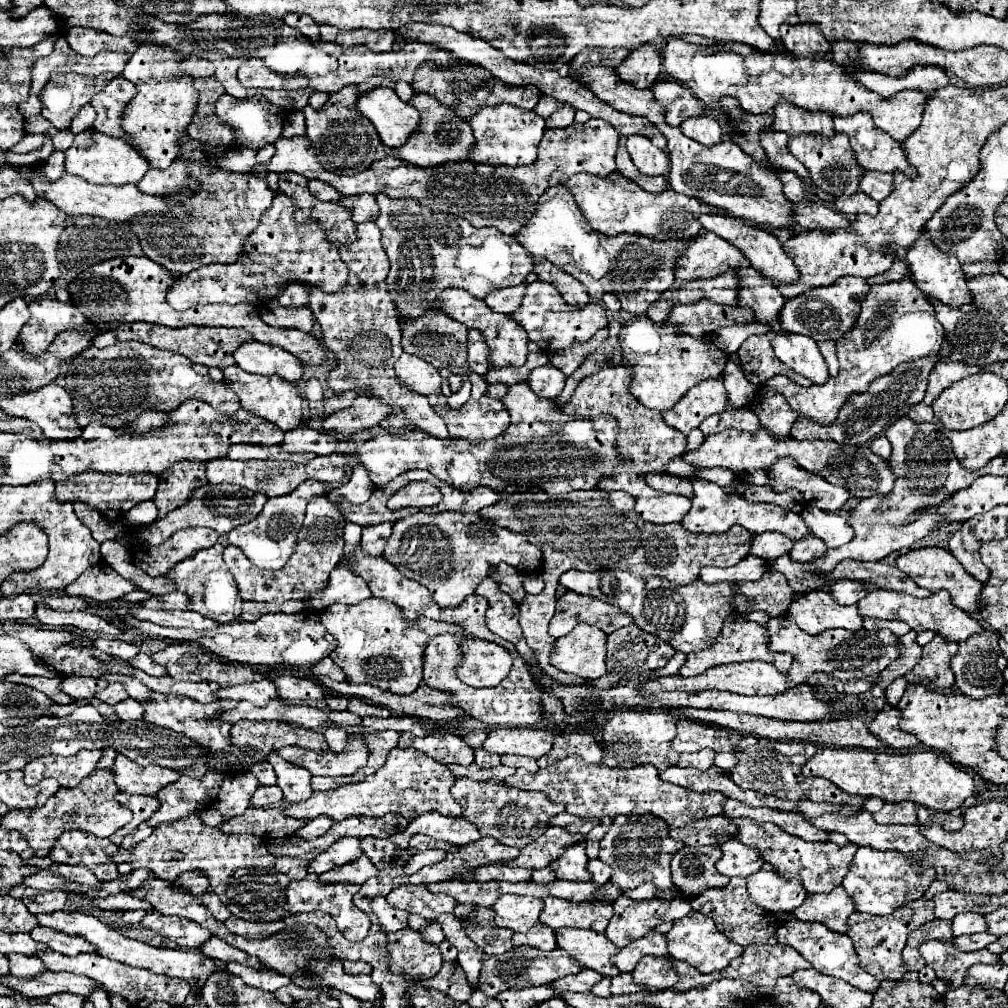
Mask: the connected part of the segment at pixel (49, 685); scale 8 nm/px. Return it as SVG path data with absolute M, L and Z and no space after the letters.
M8 675L6 681L10 683L22 683L22 685L30 685L38 691L42 691L44 695L48 695L54 703L58 705L68 705L68 703L74 703L76 699L68 697L62 689L60 689L60 679L54 677L54 679L46 679L46 677L24 677L24 675Z

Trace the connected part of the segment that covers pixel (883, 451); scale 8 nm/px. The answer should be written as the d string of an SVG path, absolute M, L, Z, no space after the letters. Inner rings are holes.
M878 437L870 443L870 451L884 457L884 459L888 459L890 457L890 441L886 437Z

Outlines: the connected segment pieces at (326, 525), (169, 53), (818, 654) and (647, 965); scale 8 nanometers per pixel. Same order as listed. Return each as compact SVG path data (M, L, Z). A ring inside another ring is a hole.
M314 497L308 503L308 511L306 511L304 525L300 529L300 541L298 541L296 553L290 557L290 561L282 569L278 571L258 569L246 558L240 548L228 545L224 549L224 561L238 583L240 597L244 601L266 601L266 603L284 603L288 599L306 601L312 593L324 589L328 583L330 571L338 565L342 557L342 549L344 549L342 527L344 527L344 517L328 501L328 497Z
M142 43L126 65L122 77L132 81L138 89L136 99L126 107L122 129L136 141L138 149L144 151L148 163L156 169L166 169L176 159L180 151L180 133L186 133L192 117L196 115L196 89L194 79L184 73L184 77L176 77L178 61L188 59L166 45Z
M774 617L766 623L770 633L770 649L792 653L794 663L788 673L788 681L798 685L804 683L814 673L826 673L836 679L862 679L872 673L884 671L894 657L900 657L900 639L890 629L880 631L844 631L830 629L820 635L808 635L798 625L792 625L786 617Z
M644 957L644 961L632 971L632 979L648 989L668 989L676 985L678 973L666 957Z

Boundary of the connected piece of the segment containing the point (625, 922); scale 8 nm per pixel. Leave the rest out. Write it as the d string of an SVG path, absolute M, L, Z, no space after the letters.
M624 895L612 905L614 917L610 919L606 937L618 947L644 937L662 921L676 921L690 911L688 901L634 901Z

